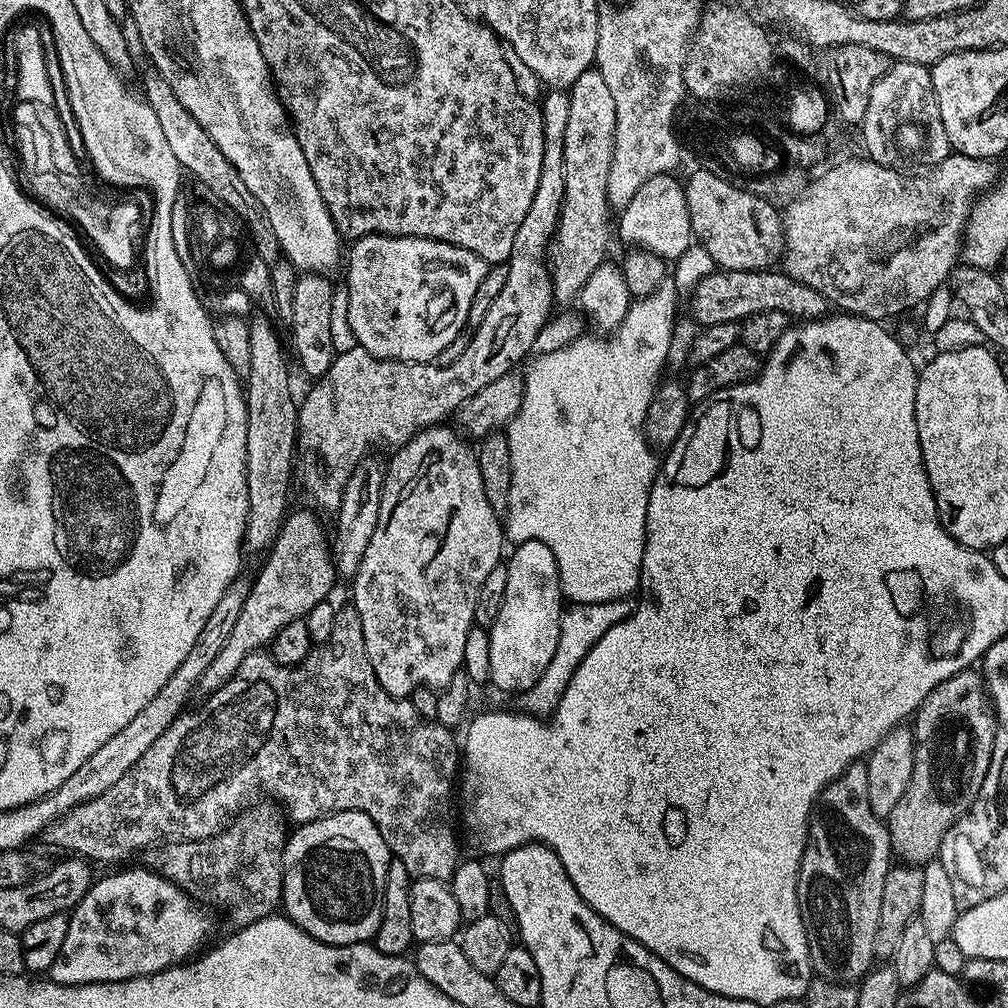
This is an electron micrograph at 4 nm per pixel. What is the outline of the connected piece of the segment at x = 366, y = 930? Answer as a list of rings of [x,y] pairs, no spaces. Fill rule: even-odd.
[[[335,812],[299,825],[295,831],[284,846],[282,908],[288,919],[324,944],[371,941],[382,922],[390,853],[370,814]]]

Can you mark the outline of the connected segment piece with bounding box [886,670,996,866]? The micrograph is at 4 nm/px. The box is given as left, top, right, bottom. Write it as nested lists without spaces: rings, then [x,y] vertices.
[[[965,670],[946,678],[921,702],[914,713],[914,774],[898,806],[888,817],[892,854],[908,866],[923,866],[939,857],[940,847],[958,819],[956,800],[967,810],[978,798],[994,754],[996,717],[979,671]]]

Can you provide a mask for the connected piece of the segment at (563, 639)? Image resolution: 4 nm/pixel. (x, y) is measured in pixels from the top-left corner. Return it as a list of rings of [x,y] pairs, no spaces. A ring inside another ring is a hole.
[[[629,598],[615,600],[614,602],[602,602],[601,604],[572,604],[565,607],[560,613],[560,637],[558,638],[558,650],[554,650],[554,658],[550,658],[550,666],[546,674],[523,697],[523,707],[532,714],[555,713],[556,704],[562,698],[574,670],[578,670],[578,662],[590,654],[590,646],[610,630],[618,622],[625,620],[635,612],[637,601]],[[548,712],[548,713],[544,713]]]

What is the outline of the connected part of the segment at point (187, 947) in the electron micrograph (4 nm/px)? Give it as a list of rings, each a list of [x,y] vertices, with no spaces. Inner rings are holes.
[[[128,868],[125,872],[116,872],[101,880],[99,877],[93,883],[92,889],[71,909],[62,950],[58,958],[54,958],[54,966],[50,966],[47,979],[55,984],[78,986],[132,980],[135,976],[153,976],[155,972],[193,959],[209,943],[213,909],[199,900],[193,900],[177,884],[148,868]]]

